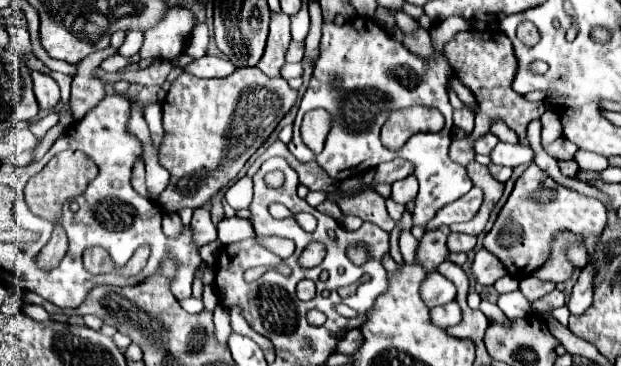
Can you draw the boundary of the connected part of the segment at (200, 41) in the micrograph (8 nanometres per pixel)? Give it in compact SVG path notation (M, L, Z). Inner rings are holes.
M201 23L199 26L195 26L191 32L191 38L189 38L190 44L187 44L187 48L185 48L185 53L195 59L204 56L209 38L209 29L206 24Z

